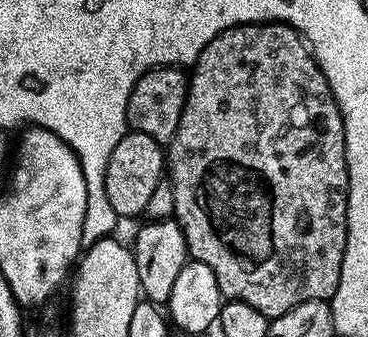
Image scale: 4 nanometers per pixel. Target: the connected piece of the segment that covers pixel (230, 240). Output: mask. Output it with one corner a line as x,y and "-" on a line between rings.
246,23
244,26
230,27
228,30
220,32
216,37
212,37
212,41
208,41
208,45
204,45
200,57
192,64
192,70
189,72
184,109
180,113
176,133
168,144
168,178
172,185
172,193
176,193
173,218
177,219
178,224
182,227
189,258
208,265
208,269
212,269
212,273
216,273
216,285
220,285
222,294
227,300
252,305
252,309
260,309
260,313
264,313
267,319
273,321
279,319
284,313
288,313
288,309
300,305
304,301
329,300
330,296
336,293
340,281
340,269
344,261
344,249
346,248
346,194
350,188
348,165
346,164
344,125
342,124
342,114
338,108
338,102
335,101
334,94
330,92
330,86
324,77
324,73
319,69
318,62
314,60
311,48
307,46
302,36
294,28
282,23

